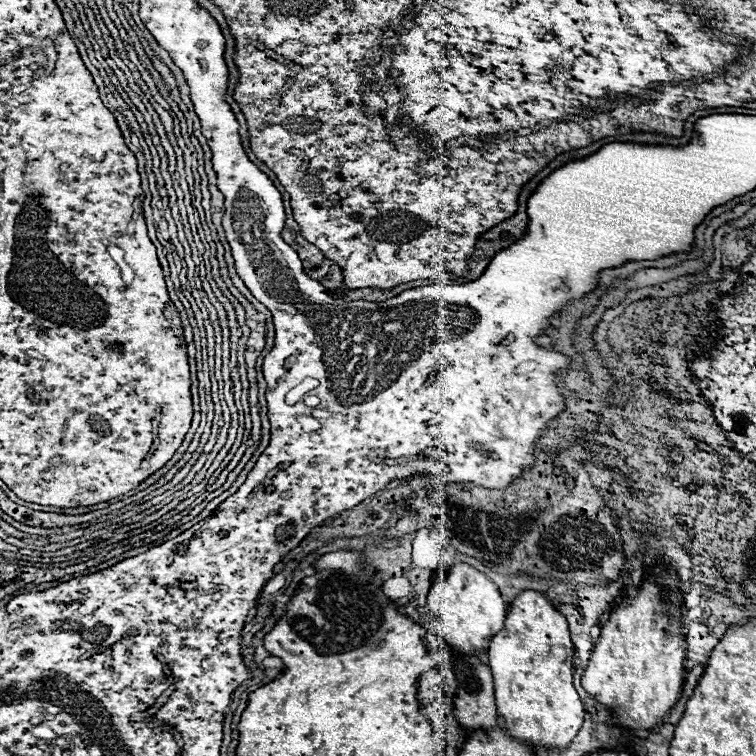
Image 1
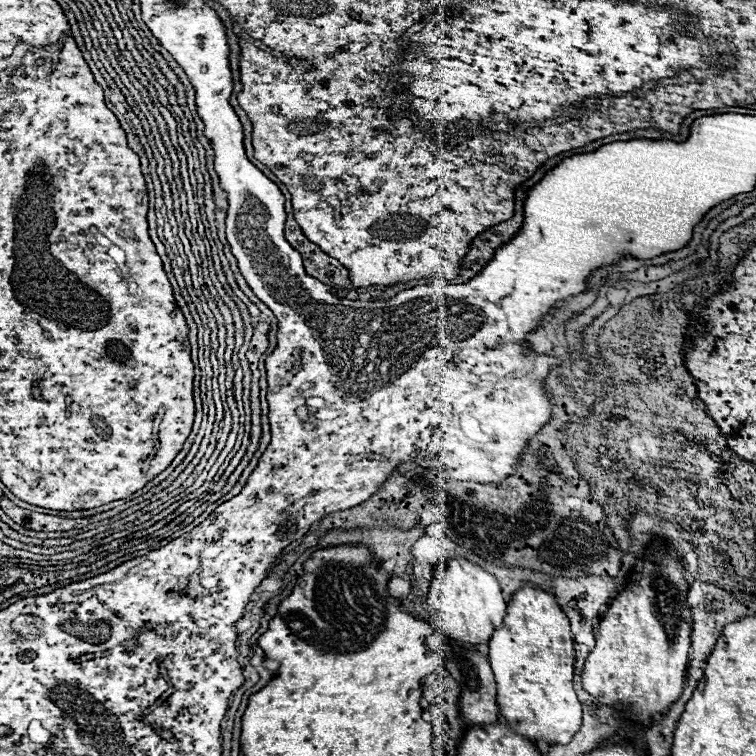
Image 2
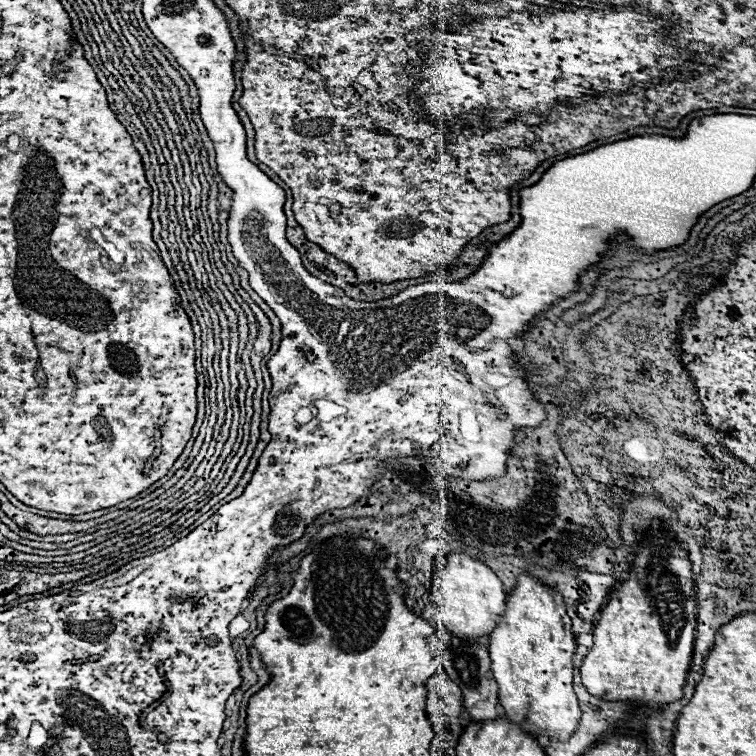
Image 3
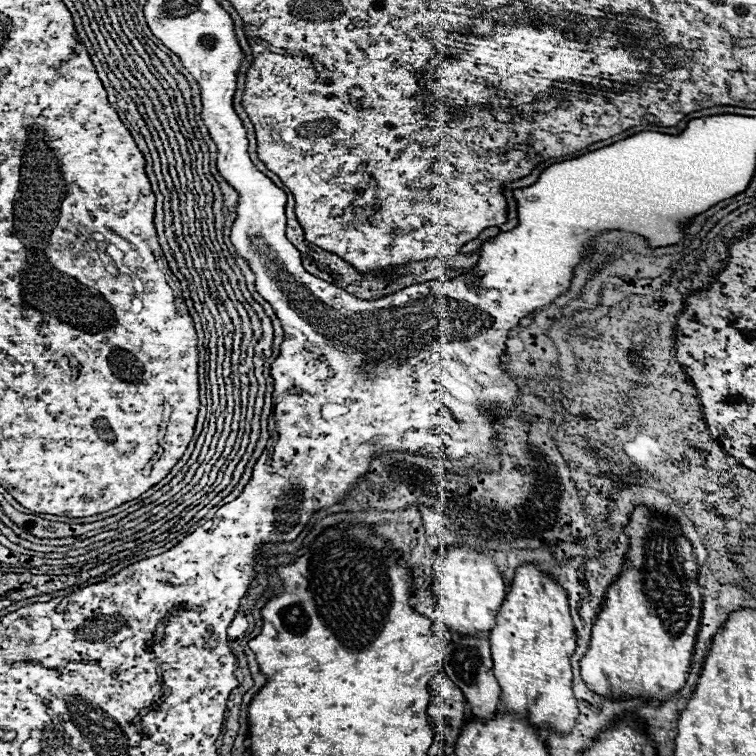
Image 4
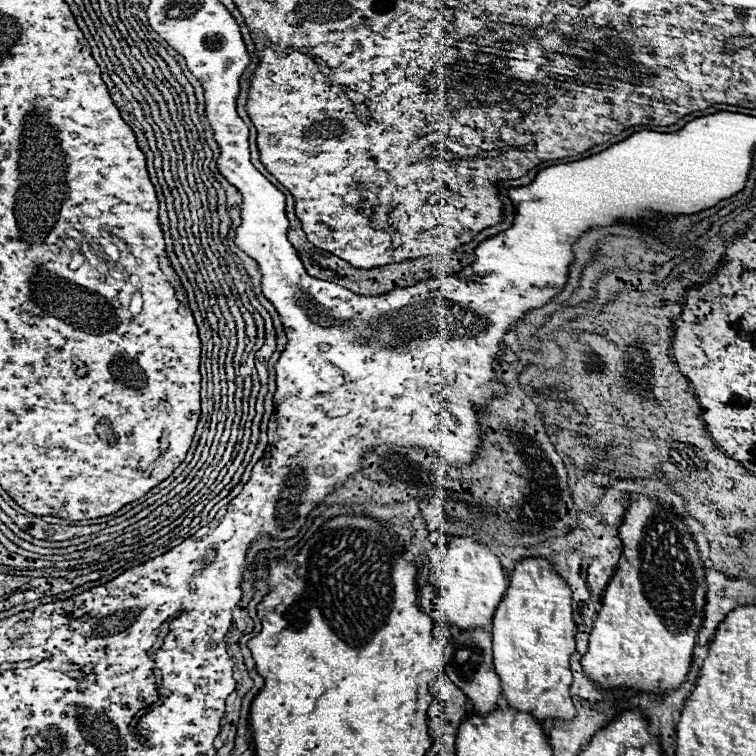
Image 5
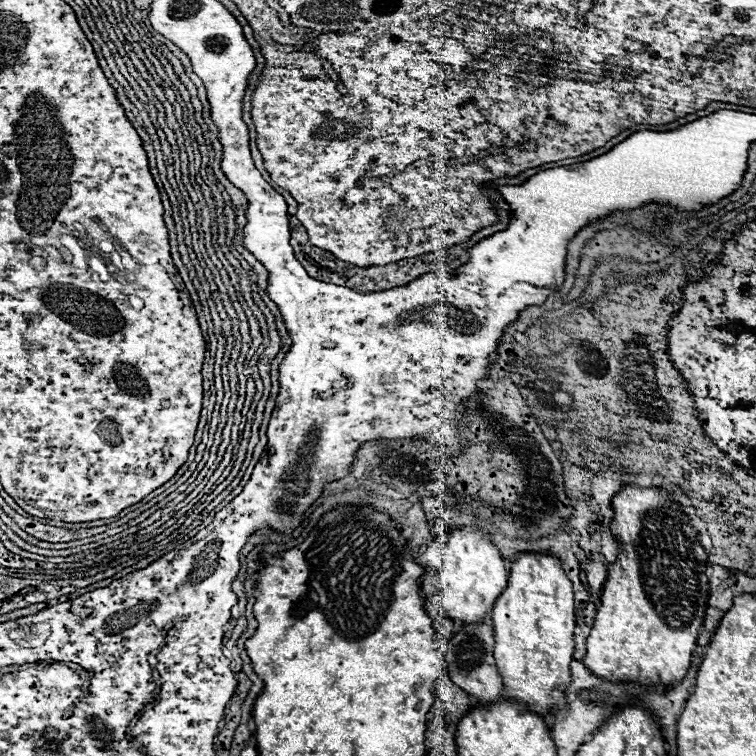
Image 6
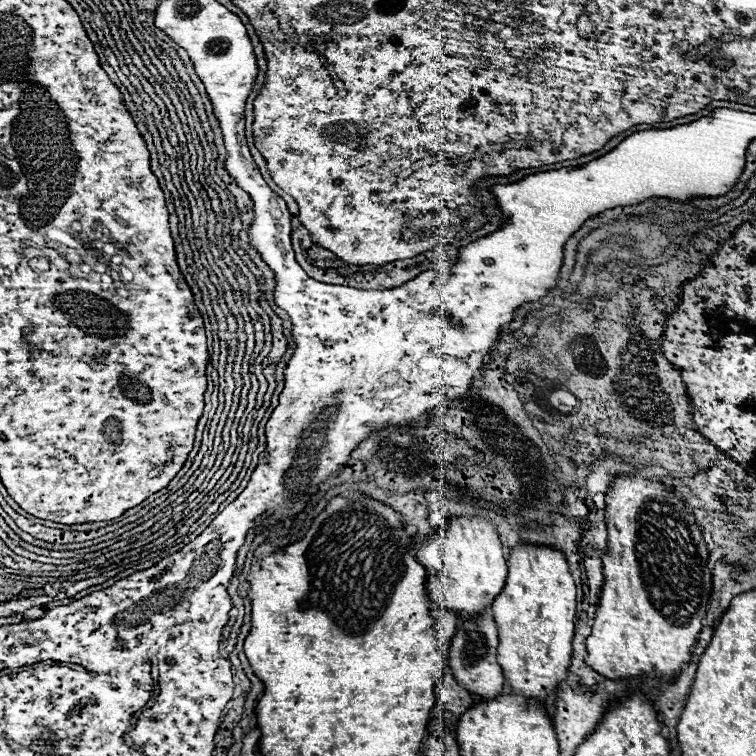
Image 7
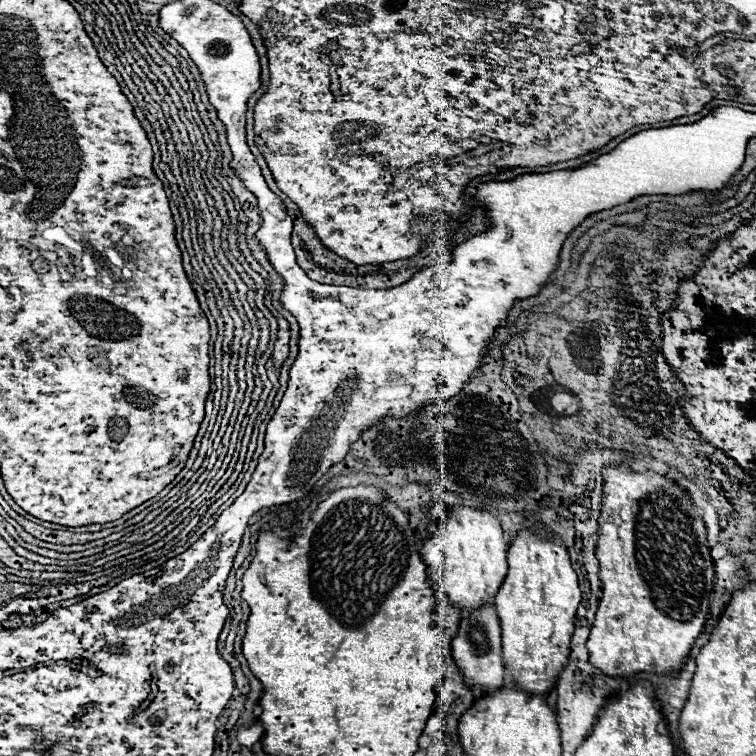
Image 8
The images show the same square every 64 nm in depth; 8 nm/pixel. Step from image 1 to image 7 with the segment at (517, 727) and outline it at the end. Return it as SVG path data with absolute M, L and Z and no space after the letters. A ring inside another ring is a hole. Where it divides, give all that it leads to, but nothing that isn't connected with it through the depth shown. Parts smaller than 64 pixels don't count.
M516 544L508 556L508 580L492 604L498 622L498 664L512 692L544 702L566 678L576 618L576 584L566 556L550 546Z

